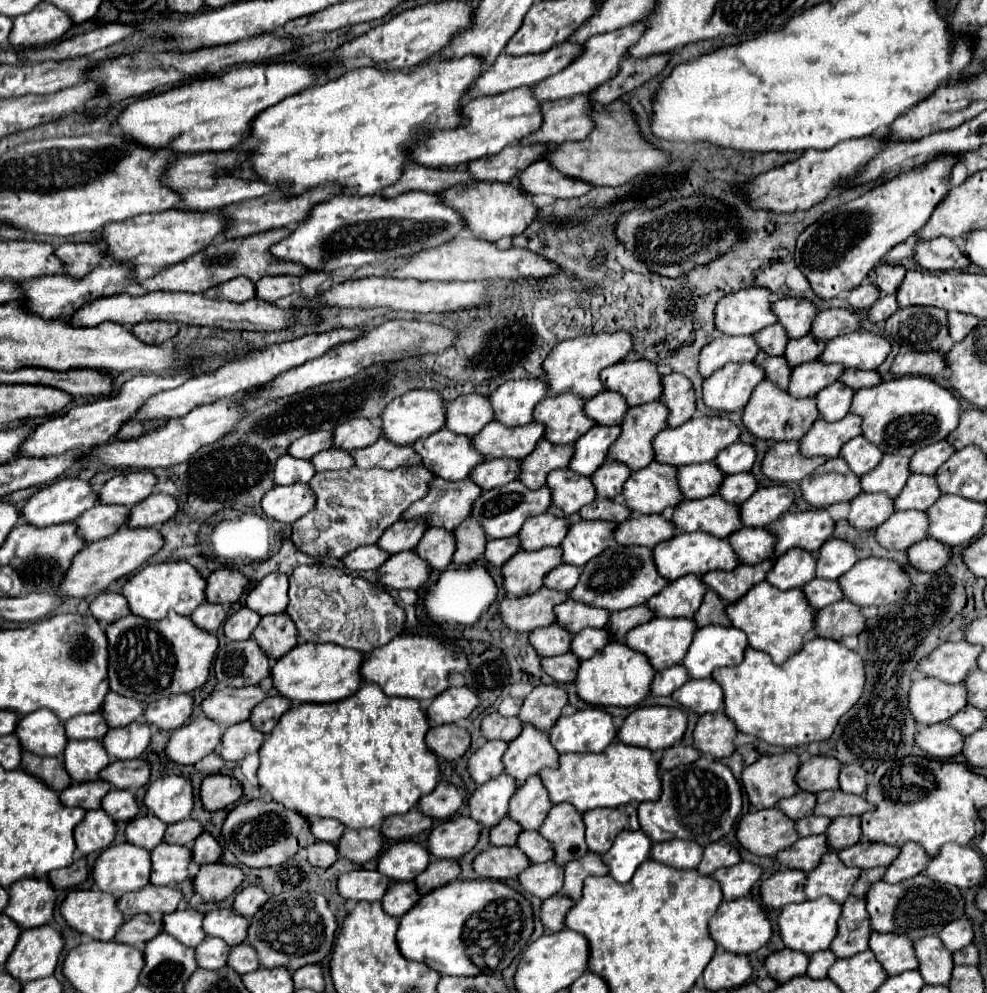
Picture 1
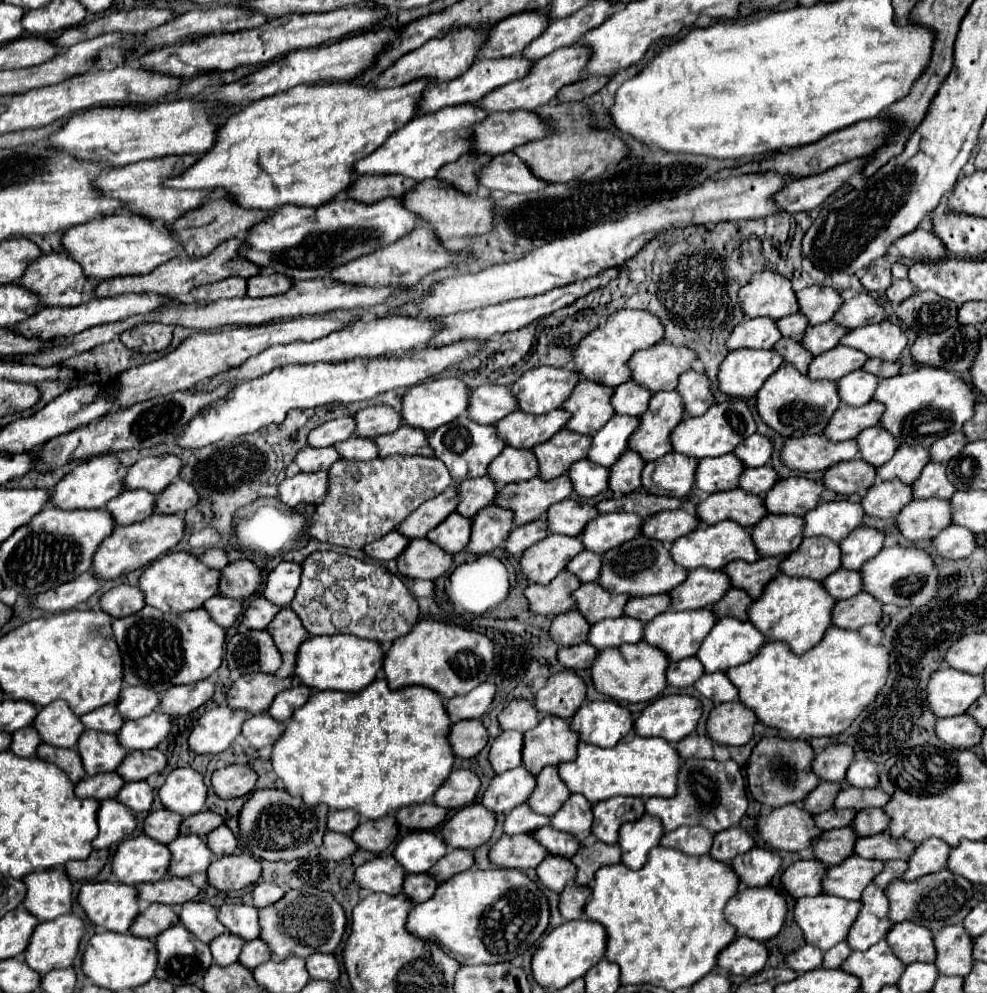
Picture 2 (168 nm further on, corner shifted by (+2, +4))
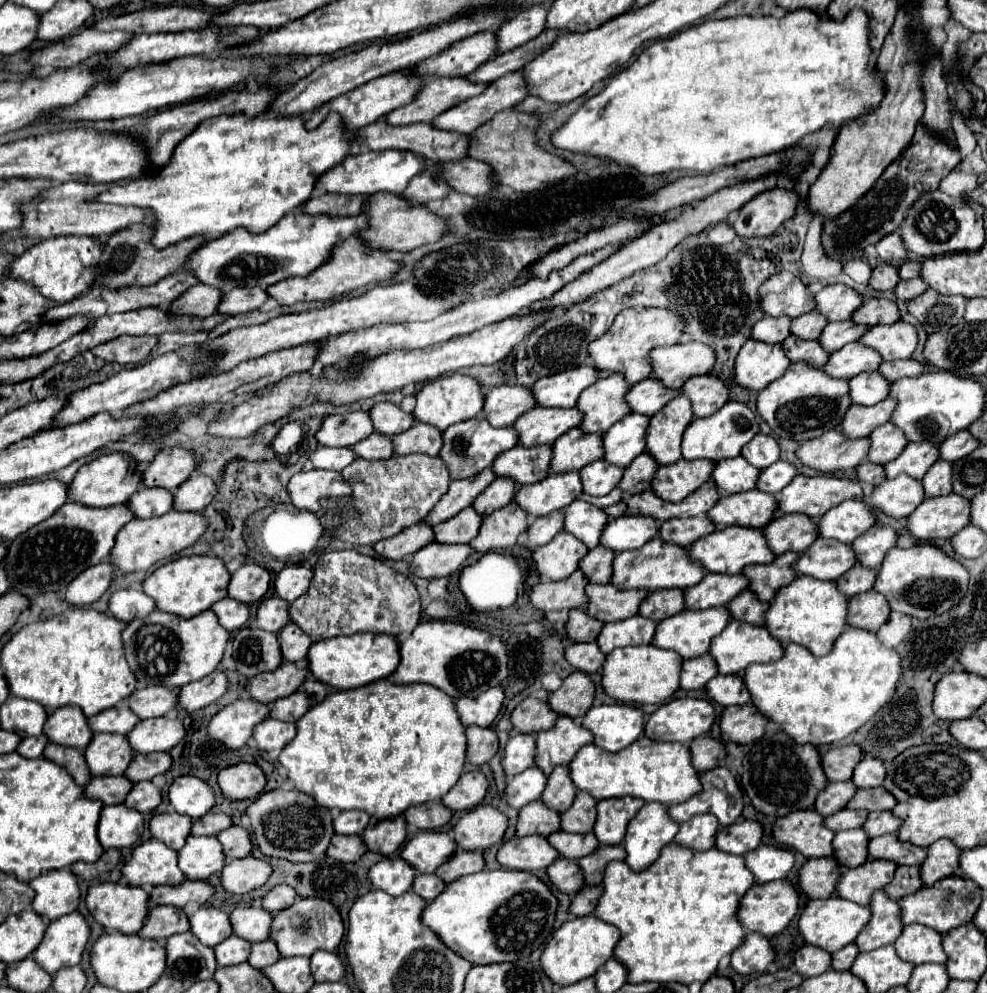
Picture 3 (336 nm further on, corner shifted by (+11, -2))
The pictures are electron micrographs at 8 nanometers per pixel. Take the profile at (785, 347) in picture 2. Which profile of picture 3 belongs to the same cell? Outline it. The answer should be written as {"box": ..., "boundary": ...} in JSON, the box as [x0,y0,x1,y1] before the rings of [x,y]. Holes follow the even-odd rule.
{"box":[784,338,830,368],"boundary":[[[786,338],[784,342],[784,350],[786,350],[786,356],[792,358],[792,362],[798,362],[798,360],[806,360],[808,364],[814,364],[818,368],[822,368],[828,358],[830,358],[830,352],[826,352],[820,342],[816,340],[802,340],[802,338]]]}

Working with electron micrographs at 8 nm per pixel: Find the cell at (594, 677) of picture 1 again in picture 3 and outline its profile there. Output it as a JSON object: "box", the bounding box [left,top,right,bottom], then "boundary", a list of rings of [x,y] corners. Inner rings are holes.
{"box":[602,646,682,704],"boundary":[[[628,646],[608,654],[602,668],[602,686],[608,696],[624,704],[664,704],[680,688],[682,656],[658,646]]]}

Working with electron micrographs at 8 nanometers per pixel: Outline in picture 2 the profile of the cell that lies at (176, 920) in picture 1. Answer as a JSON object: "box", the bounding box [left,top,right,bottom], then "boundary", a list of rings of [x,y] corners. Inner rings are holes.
{"box":[179,902,225,944],"boundary":[[[185,902],[179,910],[179,922],[205,944],[225,932],[217,920],[217,908],[207,902]]]}

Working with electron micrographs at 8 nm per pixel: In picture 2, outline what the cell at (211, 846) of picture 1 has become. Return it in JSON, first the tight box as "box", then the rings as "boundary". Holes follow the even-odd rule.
{"box":[207,824,237,856],"boundary":[[[221,824],[219,828],[207,834],[207,846],[215,856],[229,856],[237,846],[237,838],[225,824]]]}

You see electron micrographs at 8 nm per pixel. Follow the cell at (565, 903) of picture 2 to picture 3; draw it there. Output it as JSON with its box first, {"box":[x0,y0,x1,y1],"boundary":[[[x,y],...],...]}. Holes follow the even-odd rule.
{"box":[570,886,602,916],"boundary":[[[584,886],[572,900],[570,914],[572,916],[588,916],[596,910],[596,904],[602,896],[602,886]]]}

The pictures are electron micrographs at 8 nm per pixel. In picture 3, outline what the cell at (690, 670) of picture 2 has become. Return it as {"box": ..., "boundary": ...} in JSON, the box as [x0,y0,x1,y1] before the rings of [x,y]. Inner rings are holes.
{"box":[680,654,718,690],"boundary":[[[704,654],[694,660],[684,660],[680,686],[684,690],[698,690],[704,688],[714,676],[718,676],[716,660],[710,654]]]}

